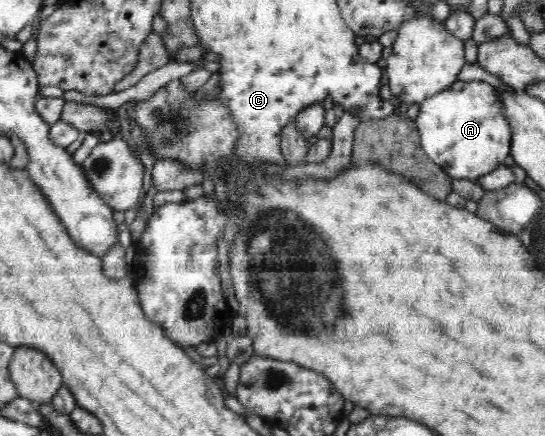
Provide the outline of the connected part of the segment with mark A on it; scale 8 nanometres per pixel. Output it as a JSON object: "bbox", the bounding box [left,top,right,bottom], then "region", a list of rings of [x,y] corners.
{"bbox":[414,80,513,181],"region":[[[456,80],[448,89],[426,97],[419,105],[419,114],[414,120],[421,139],[424,153],[441,166],[442,170],[452,179],[466,179],[477,181],[499,166],[505,166],[505,159],[511,155],[513,130],[504,112],[500,92],[484,81]]]}

